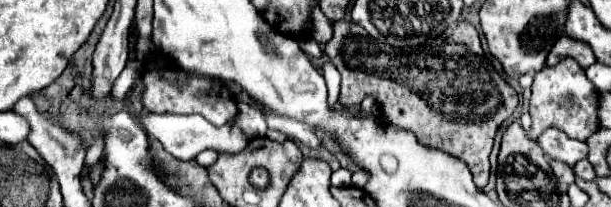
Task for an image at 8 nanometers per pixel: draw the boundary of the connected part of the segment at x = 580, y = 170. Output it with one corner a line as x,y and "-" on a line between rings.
587,159
579,161
579,163
573,167
573,171
575,171
575,175
577,175
579,179
585,179
585,181
593,181
593,179
595,179
593,167
591,167
591,163
589,163

